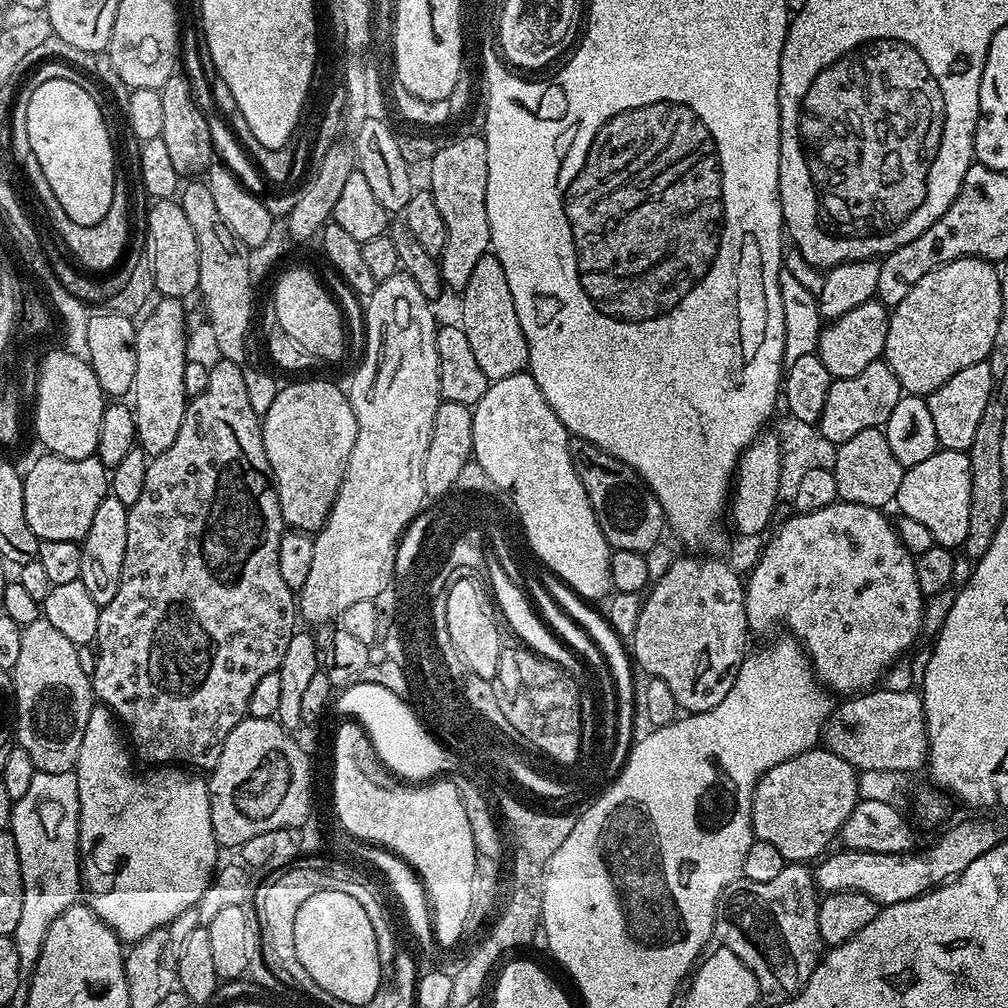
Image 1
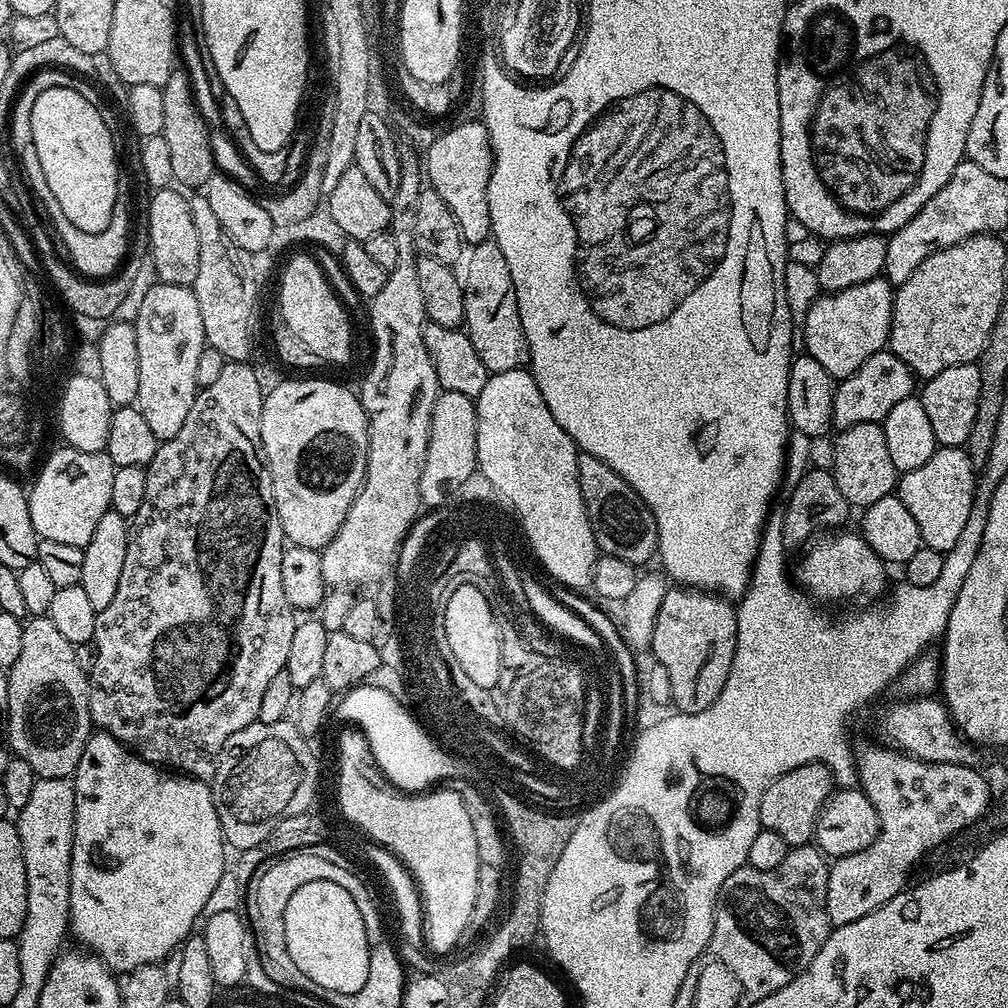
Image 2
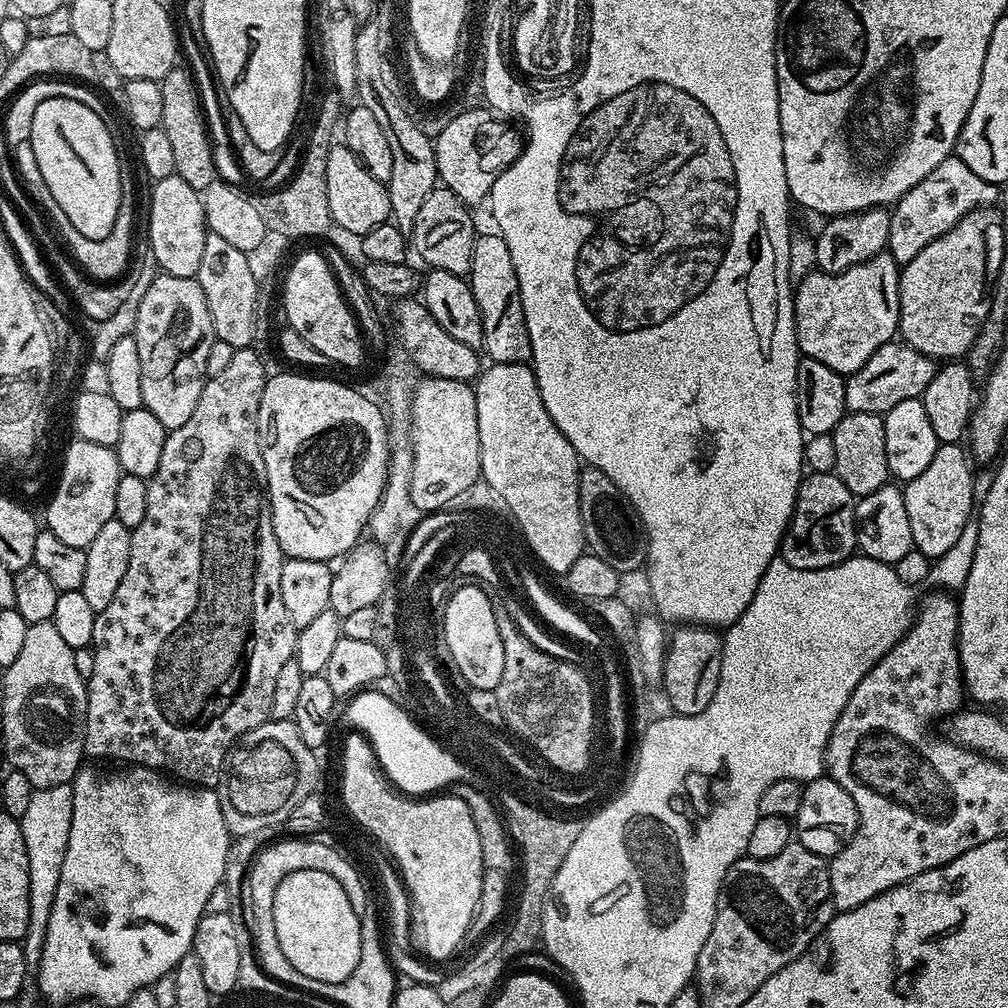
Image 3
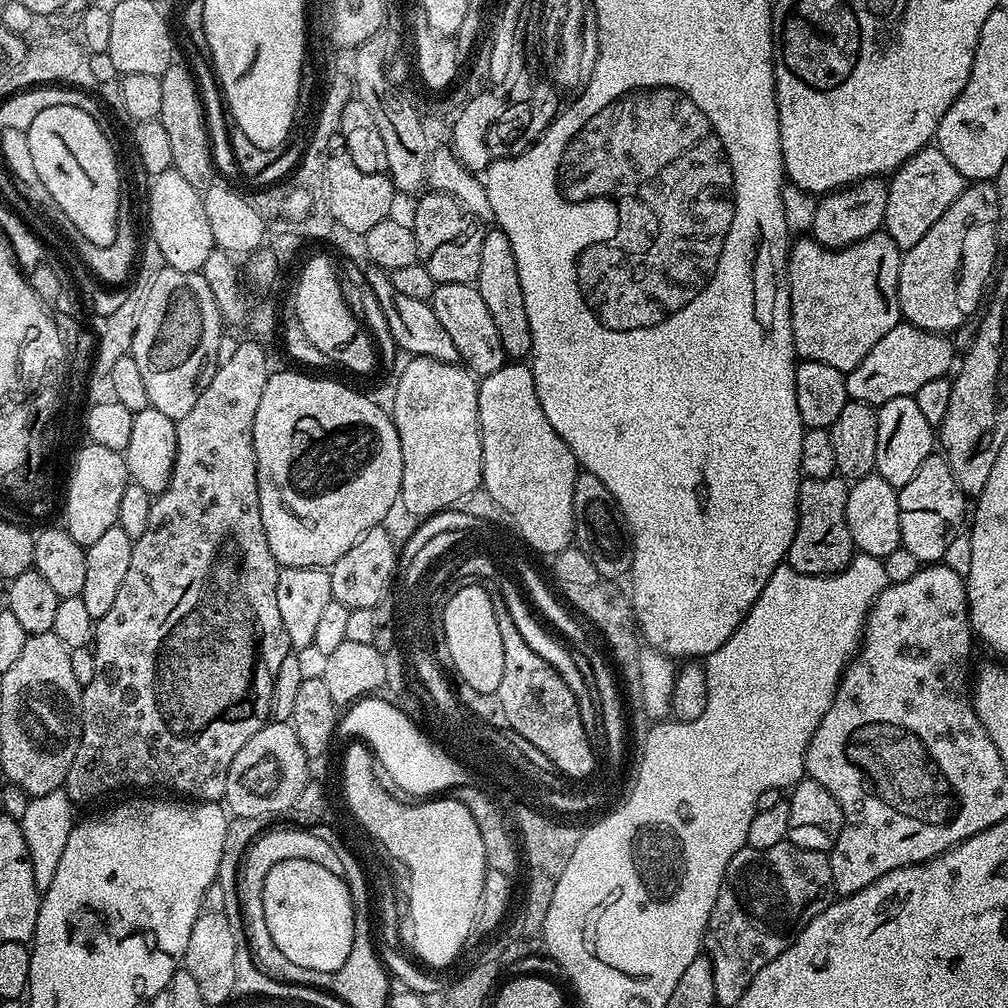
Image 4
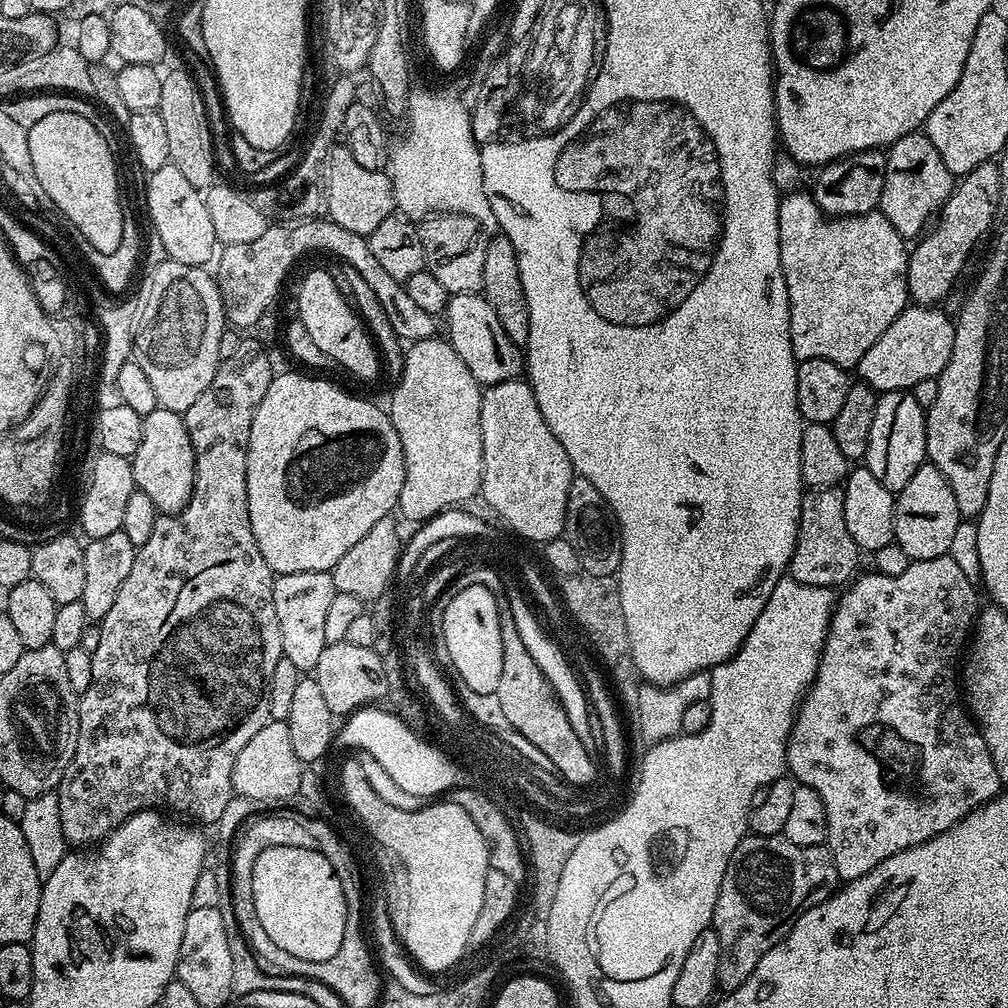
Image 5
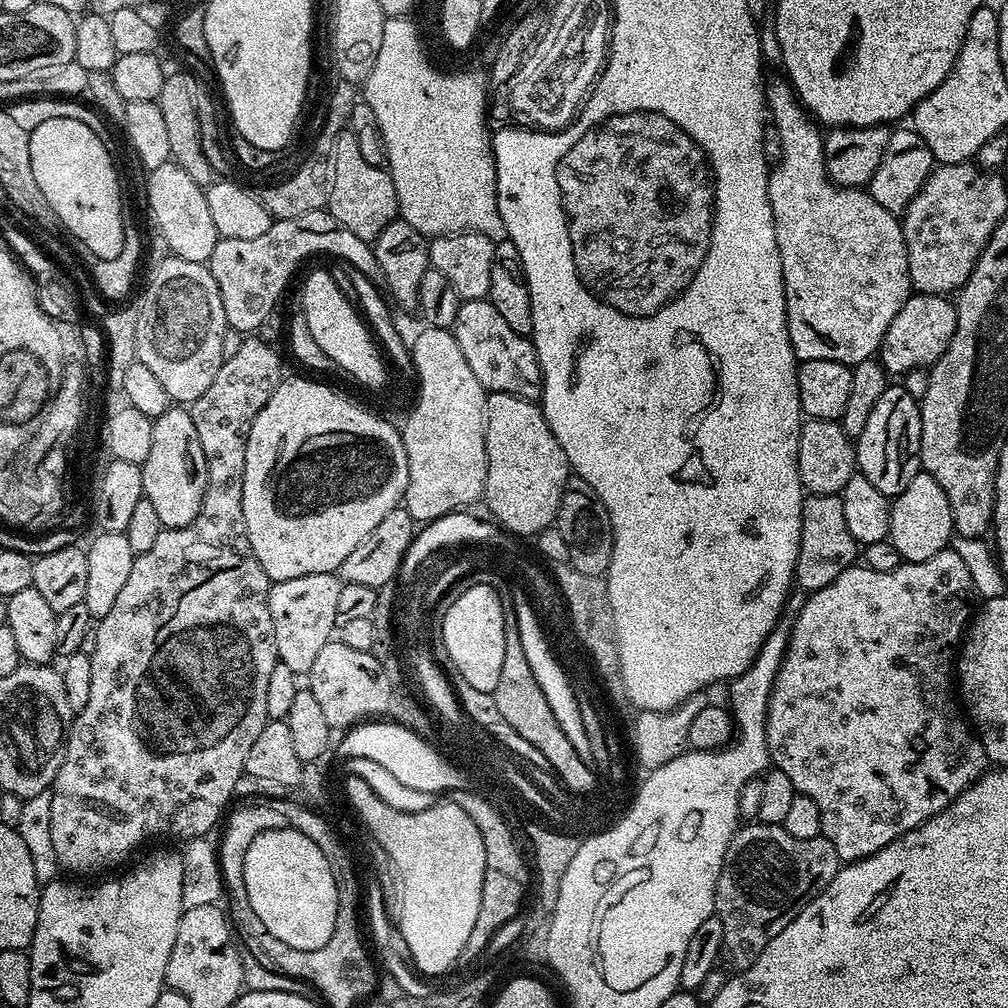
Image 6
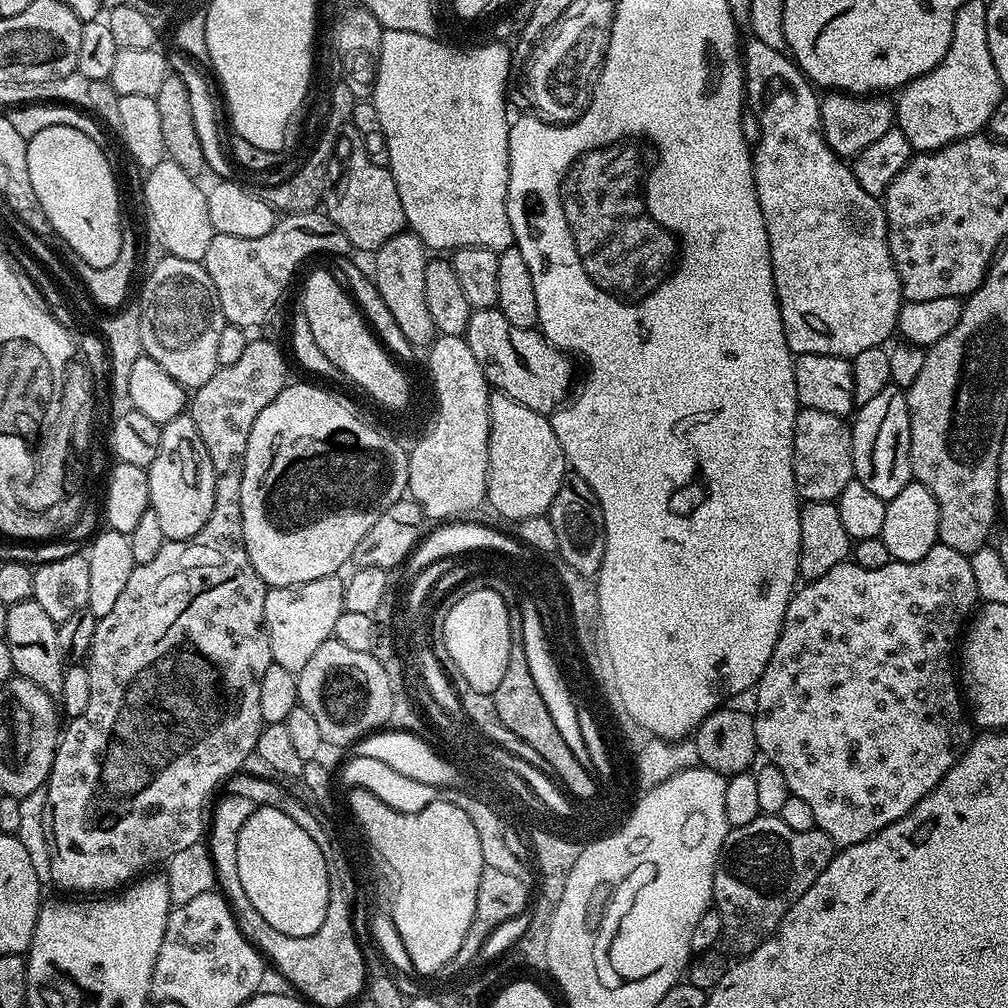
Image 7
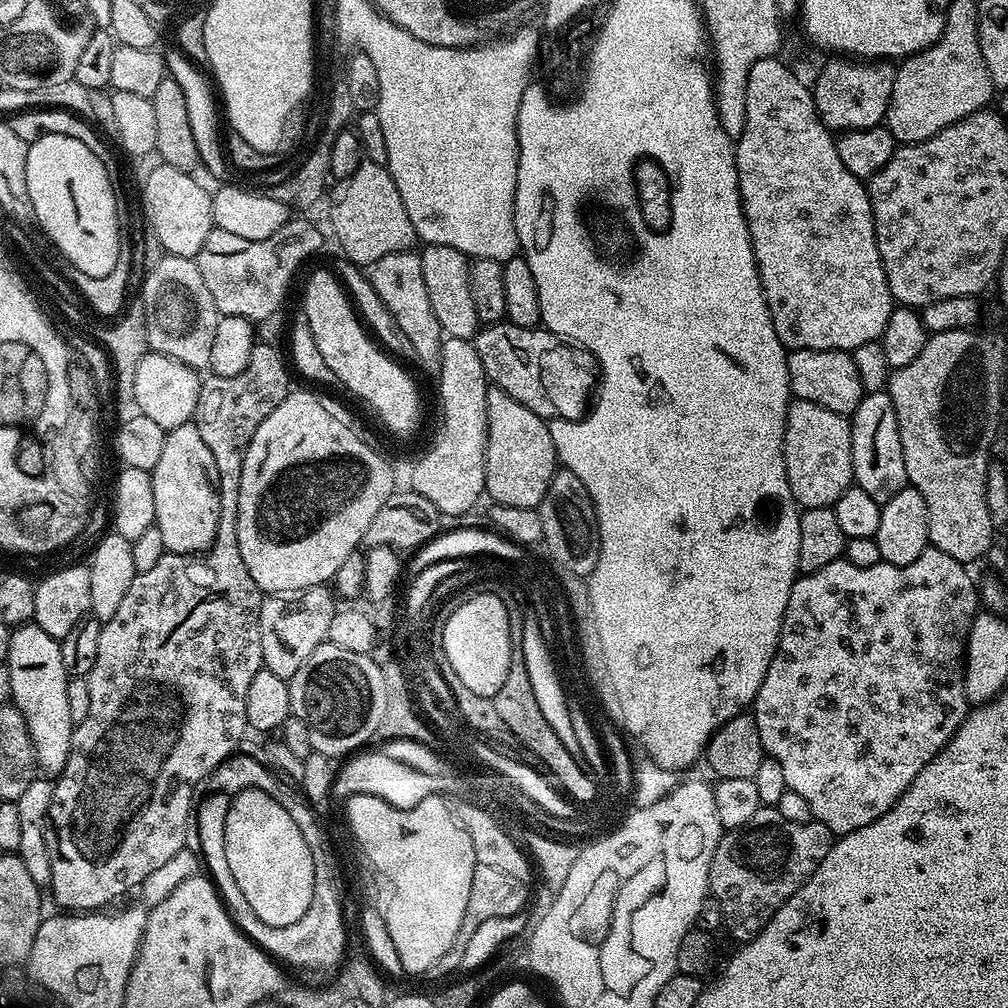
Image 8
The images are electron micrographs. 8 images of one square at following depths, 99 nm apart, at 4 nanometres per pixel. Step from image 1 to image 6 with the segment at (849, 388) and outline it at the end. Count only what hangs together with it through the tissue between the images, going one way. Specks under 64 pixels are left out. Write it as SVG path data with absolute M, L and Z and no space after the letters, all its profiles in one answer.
M925 292L909 295L907 302L894 314L894 322L886 326L878 359L889 377L900 378L915 368L931 369L950 346L956 329L956 306L948 296L931 296Z

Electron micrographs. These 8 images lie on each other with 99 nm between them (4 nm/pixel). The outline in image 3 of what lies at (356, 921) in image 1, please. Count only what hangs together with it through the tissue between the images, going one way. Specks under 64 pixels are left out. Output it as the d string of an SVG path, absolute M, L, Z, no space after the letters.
M301 871L281 884L276 898L276 927L284 952L300 972L320 976L320 980L347 982L344 968L352 968L359 952L356 917L344 893L326 874Z

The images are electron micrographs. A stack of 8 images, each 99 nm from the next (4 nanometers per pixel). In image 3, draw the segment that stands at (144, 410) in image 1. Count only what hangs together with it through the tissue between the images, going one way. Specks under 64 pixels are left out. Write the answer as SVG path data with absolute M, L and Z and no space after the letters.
M156 274L156 277L153 275L138 306L134 335L138 342L138 358L142 362L142 407L150 410L150 414L154 414L154 418L158 418L158 422L162 422L166 430L182 426L189 420L190 414L194 414L194 406L198 406L204 382L209 377L206 358L210 355L212 341L216 339L206 294L202 292L198 280L163 274Z

